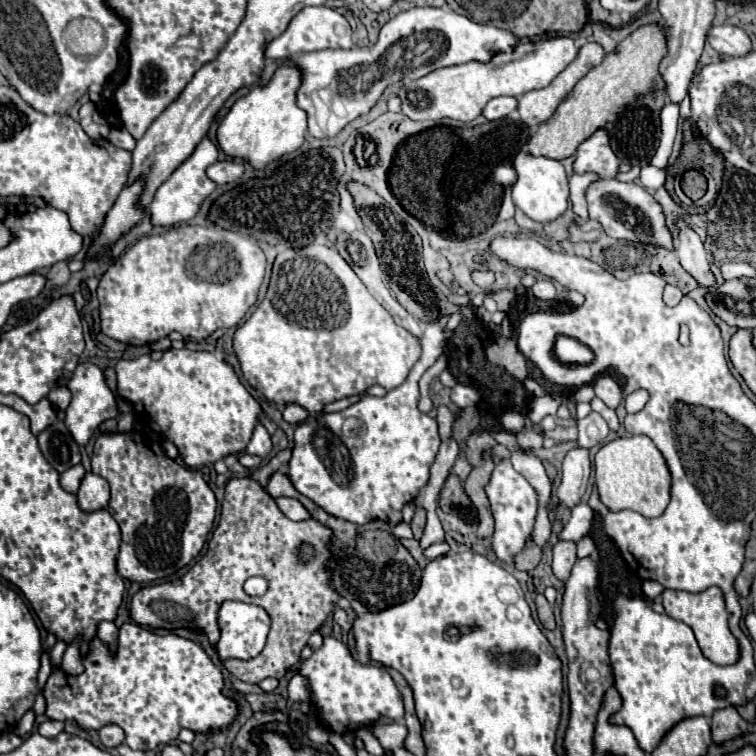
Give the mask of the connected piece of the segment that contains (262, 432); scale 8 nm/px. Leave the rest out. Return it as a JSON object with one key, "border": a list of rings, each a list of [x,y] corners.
{"border":[[[258,423],[258,425],[256,425],[256,429],[254,429],[254,435],[252,435],[252,439],[250,439],[248,447],[246,447],[246,451],[248,451],[248,453],[252,453],[252,455],[266,457],[266,455],[270,453],[270,449],[272,449],[270,433],[266,431],[266,427],[264,427],[262,423]]]}

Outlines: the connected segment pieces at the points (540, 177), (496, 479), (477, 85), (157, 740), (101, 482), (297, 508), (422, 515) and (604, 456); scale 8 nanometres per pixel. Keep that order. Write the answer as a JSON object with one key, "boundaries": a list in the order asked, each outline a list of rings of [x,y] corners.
{"boundaries":[[[[518,153],[514,159],[514,169],[518,173],[518,179],[512,185],[512,201],[522,213],[526,213],[532,221],[544,225],[564,215],[568,207],[568,177],[560,161]]],[[[504,459],[504,461],[496,463],[496,469],[490,477],[490,483],[486,485],[486,493],[488,493],[488,499],[492,503],[492,515],[496,521],[492,547],[504,563],[512,563],[514,555],[518,551],[522,551],[526,539],[532,535],[536,505],[538,505],[536,491],[530,487],[530,483],[518,471],[514,471],[512,463],[508,459]]],[[[568,37],[542,39],[534,45],[518,45],[512,53],[498,53],[490,63],[470,61],[464,65],[436,69],[416,81],[404,81],[398,89],[398,97],[402,101],[402,115],[412,121],[428,121],[428,119],[458,119],[472,121],[476,119],[484,105],[494,97],[520,97],[534,89],[544,89],[550,85],[560,71],[576,57],[578,43]]],[[[124,623],[120,627],[116,657],[110,655],[108,647],[100,639],[94,639],[90,645],[90,653],[88,657],[84,657],[82,663],[86,671],[78,677],[70,677],[62,669],[52,671],[44,689],[44,697],[48,705],[46,715],[50,719],[76,721],[86,731],[102,729],[106,723],[114,723],[124,729],[126,743],[132,749],[150,751],[162,743],[168,745],[178,739],[178,731],[184,727],[198,733],[212,733],[224,729],[234,721],[238,713],[238,705],[222,695],[222,685],[224,685],[222,671],[214,665],[214,661],[196,643],[182,639],[174,633],[156,635],[140,625]]],[[[88,471],[82,481],[80,481],[80,491],[78,491],[78,503],[84,511],[96,511],[108,505],[110,499],[110,489],[108,481],[92,471]]],[[[278,497],[278,499],[274,499],[276,501],[276,505],[280,507],[280,511],[288,517],[288,519],[292,519],[292,521],[304,521],[304,519],[308,519],[310,515],[308,515],[308,511],[296,501],[296,499],[288,499],[288,497]]],[[[418,507],[416,509],[416,515],[414,515],[414,521],[410,525],[412,531],[414,531],[414,539],[420,539],[422,537],[424,525],[426,525],[426,511],[424,511],[424,507]]],[[[620,437],[606,443],[594,457],[596,487],[600,501],[610,511],[632,509],[644,517],[660,517],[670,503],[670,473],[662,453],[644,437]]]]}

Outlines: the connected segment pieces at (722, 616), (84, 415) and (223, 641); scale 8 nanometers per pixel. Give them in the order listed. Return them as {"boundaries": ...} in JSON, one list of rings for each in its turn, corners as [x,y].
{"boundaries":[[[[710,587],[702,593],[686,593],[686,591],[666,589],[662,593],[662,603],[664,603],[666,613],[672,619],[686,623],[694,631],[696,641],[706,659],[710,659],[716,665],[734,665],[740,659],[740,647],[738,647],[736,637],[728,629],[728,613],[724,607],[722,591],[718,587]]],[[[80,363],[76,367],[72,379],[68,381],[68,389],[72,393],[72,401],[70,401],[70,407],[66,409],[64,423],[66,423],[68,431],[72,433],[74,441],[80,443],[80,445],[86,445],[90,441],[90,437],[92,437],[92,429],[96,429],[104,419],[110,417],[108,413],[112,413],[110,407],[114,409],[114,405],[116,405],[114,399],[116,397],[114,397],[112,389],[106,385],[106,379],[104,379],[102,369],[96,367],[94,363]]],[[[226,601],[220,607],[218,625],[222,631],[222,637],[216,645],[218,659],[252,659],[266,643],[270,617],[262,607]]]]}

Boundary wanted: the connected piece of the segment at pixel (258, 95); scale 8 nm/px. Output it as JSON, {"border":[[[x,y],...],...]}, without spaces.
{"border":[[[282,65],[266,87],[252,87],[248,95],[238,99],[222,123],[218,125],[218,147],[232,159],[244,159],[254,169],[264,169],[268,163],[296,151],[306,139],[306,113],[296,105],[296,89],[300,87],[300,71],[292,65]]]}

